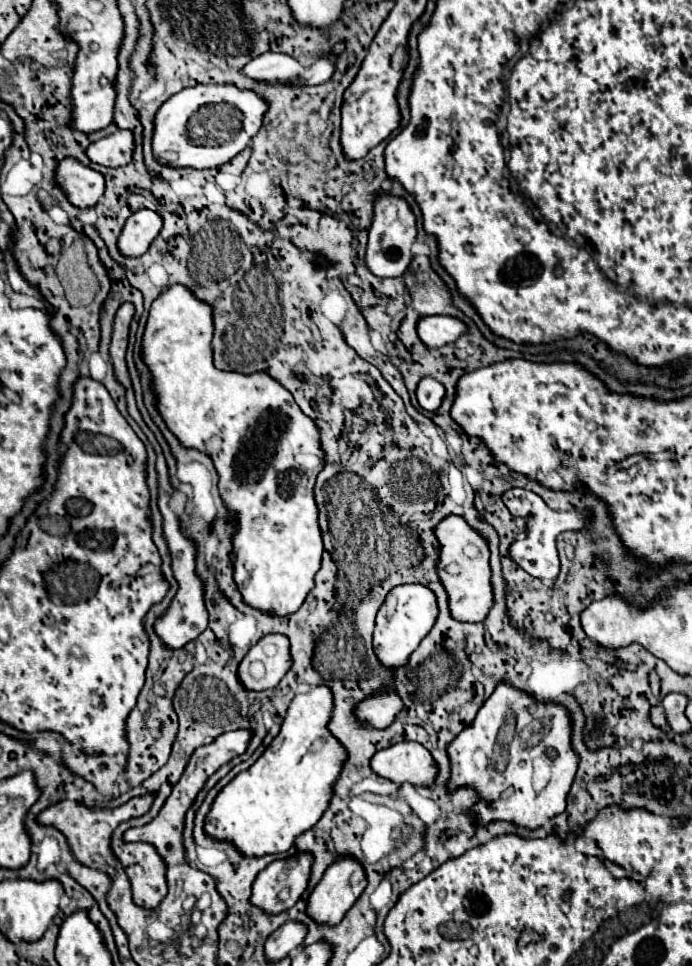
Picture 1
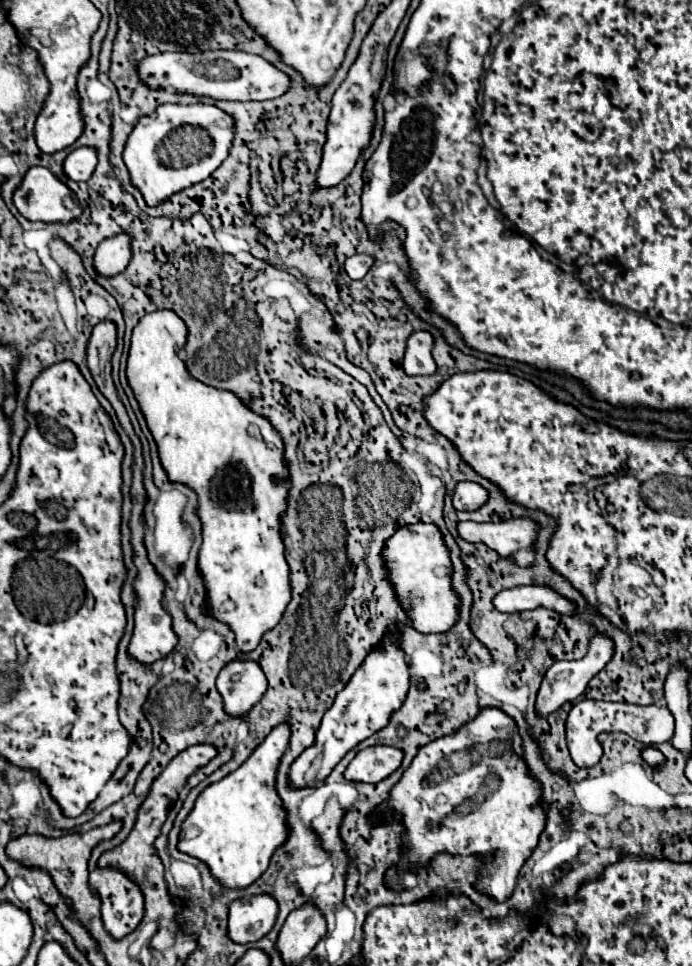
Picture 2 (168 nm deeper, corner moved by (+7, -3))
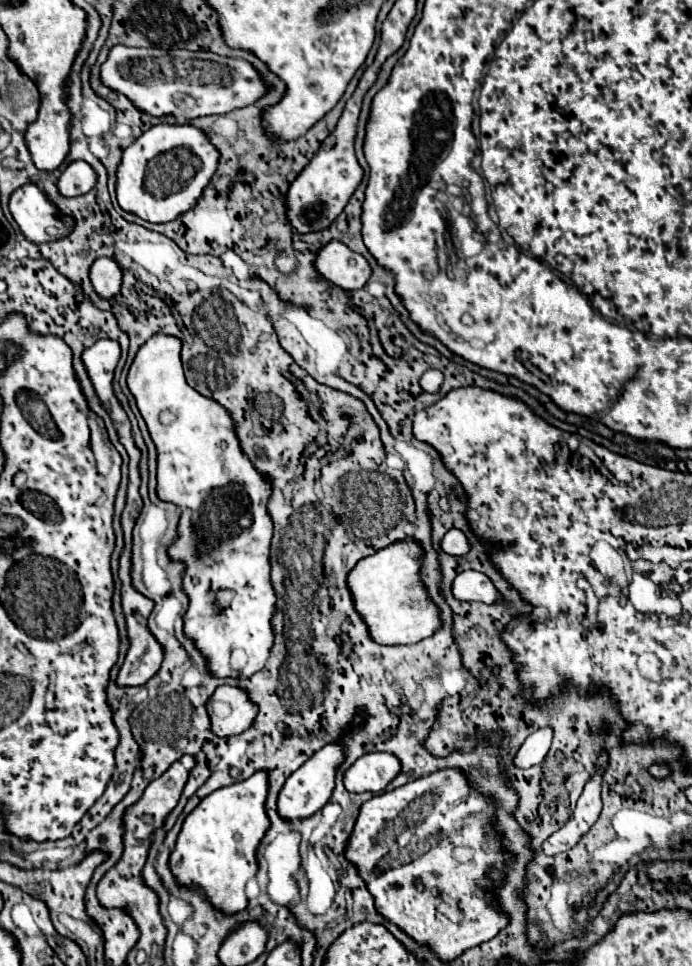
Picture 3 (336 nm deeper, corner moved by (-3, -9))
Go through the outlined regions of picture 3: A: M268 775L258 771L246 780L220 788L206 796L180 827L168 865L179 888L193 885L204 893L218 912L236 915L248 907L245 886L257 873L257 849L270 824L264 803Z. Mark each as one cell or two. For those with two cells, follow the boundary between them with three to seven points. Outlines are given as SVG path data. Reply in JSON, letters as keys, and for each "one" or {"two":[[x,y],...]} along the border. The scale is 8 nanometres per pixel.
{"A":"one"}

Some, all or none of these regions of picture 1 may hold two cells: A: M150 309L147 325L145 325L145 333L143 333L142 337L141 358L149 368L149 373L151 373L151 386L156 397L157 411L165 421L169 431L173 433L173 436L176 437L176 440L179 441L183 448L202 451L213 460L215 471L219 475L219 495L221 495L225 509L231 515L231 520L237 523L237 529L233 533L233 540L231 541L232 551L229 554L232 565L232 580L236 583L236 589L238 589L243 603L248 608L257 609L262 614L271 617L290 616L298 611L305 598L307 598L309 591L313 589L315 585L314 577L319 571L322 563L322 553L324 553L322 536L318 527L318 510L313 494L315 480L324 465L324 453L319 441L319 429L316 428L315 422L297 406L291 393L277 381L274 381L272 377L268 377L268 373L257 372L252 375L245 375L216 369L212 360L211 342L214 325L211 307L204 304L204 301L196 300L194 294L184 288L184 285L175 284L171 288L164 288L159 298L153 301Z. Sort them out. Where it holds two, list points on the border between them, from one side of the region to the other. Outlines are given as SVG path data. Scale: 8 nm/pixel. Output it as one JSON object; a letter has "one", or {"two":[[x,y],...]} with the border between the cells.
{"A":"one"}

